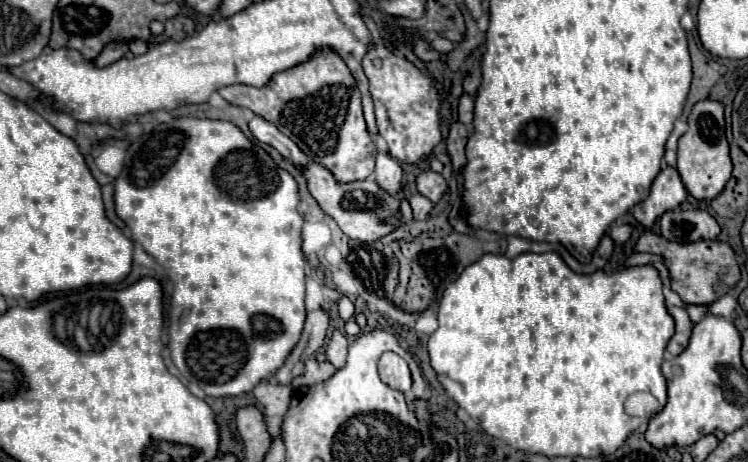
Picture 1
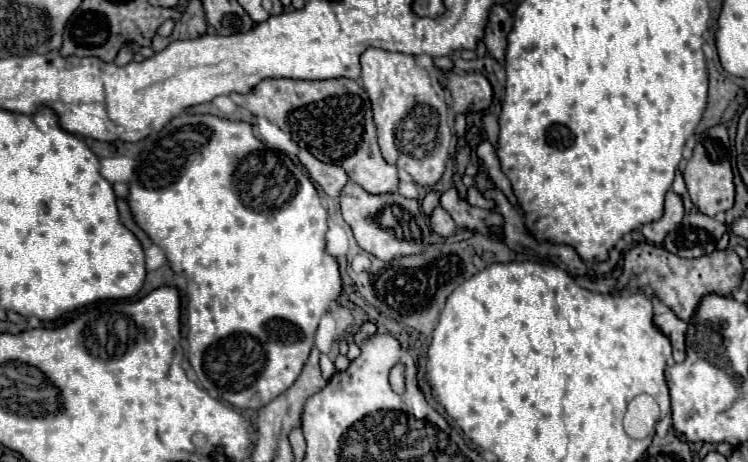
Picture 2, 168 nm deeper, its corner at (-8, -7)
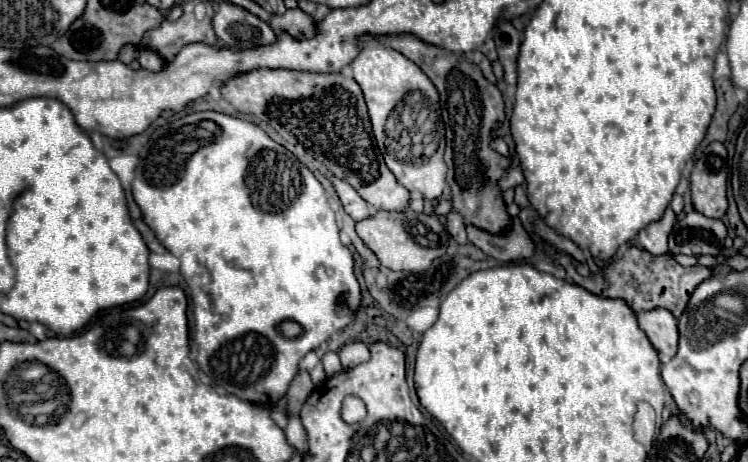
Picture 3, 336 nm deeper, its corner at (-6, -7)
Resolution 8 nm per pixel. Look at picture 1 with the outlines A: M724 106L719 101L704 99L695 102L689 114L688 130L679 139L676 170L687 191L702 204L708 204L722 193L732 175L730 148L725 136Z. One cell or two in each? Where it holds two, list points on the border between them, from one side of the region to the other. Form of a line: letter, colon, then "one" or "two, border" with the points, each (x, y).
A: one

